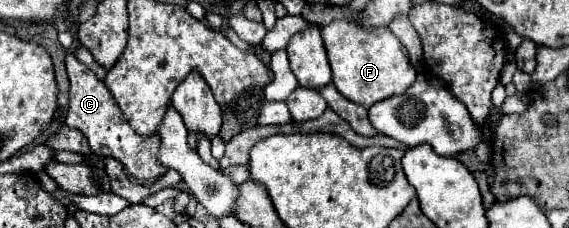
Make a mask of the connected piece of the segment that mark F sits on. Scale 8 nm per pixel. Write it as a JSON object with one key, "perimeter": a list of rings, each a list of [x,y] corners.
{"perimeter":[[[337,19],[325,25],[321,35],[325,41],[329,65],[333,69],[333,85],[343,97],[363,105],[365,109],[383,101],[385,97],[403,93],[403,89],[409,89],[417,77],[407,53],[403,51],[403,45],[389,29],[365,31],[347,19]]]}

